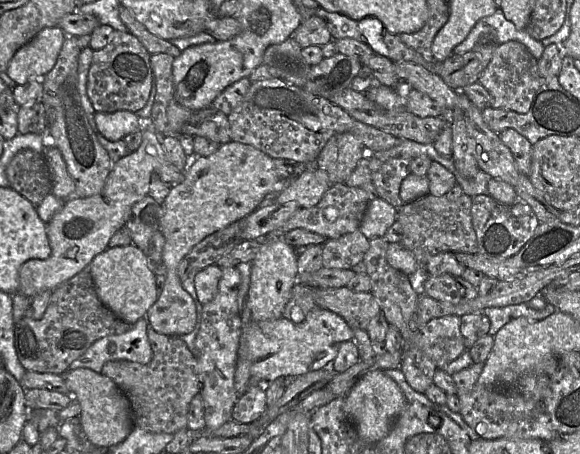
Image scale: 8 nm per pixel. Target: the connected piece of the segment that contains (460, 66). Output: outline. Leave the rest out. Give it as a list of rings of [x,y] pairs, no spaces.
[[[481,35],[472,50],[464,54],[453,53],[444,62],[435,64],[434,73],[450,88],[460,91],[478,81],[498,45],[493,35]]]

